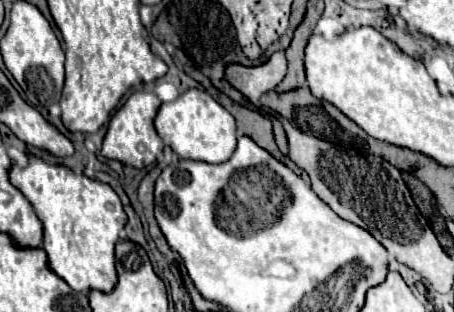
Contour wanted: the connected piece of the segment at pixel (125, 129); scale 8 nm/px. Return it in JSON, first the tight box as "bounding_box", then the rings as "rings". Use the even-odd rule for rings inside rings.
{"bounding_box":[102,90,164,168],"rings":[[[138,90],[134,94],[130,94],[130,98],[124,102],[122,108],[118,108],[108,124],[108,132],[104,136],[104,146],[102,146],[102,154],[106,158],[114,158],[120,160],[122,164],[130,164],[134,168],[144,168],[156,162],[158,154],[162,152],[164,144],[158,138],[156,130],[154,130],[154,116],[158,112],[158,106],[162,102],[158,100],[158,96],[154,92],[148,90]]]}

